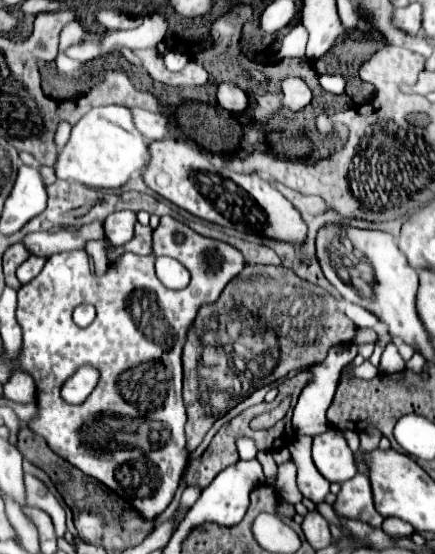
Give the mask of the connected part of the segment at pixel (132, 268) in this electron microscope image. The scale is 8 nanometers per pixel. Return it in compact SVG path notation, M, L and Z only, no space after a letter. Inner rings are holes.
M170 215L160 217L160 225L152 233L152 243L157 243L157 248L153 248L151 255L140 257L126 253L122 259L112 263L102 277L90 271L90 259L86 251L52 255L46 261L42 273L20 287L16 313L24 331L24 347L18 365L34 377L36 401L40 409L38 417L30 423L30 429L42 435L56 455L70 461L82 473L102 481L120 497L128 499L146 519L154 519L170 505L188 463L184 437L186 409L182 403L180 383L176 381L176 373L168 359L168 351L174 347L174 355L178 353L182 357L186 333L196 319L198 307L214 303L228 281L244 267L244 257L236 247L226 241L204 237ZM176 229L186 235L184 243L180 245L172 237ZM161 255L178 259L190 271L192 279L186 289L174 291L158 281L154 273L154 261ZM82 303L96 307L96 321L84 329L72 321L74 307ZM82 365L92 365L98 369L100 379L82 405L70 405L60 397L60 389Z

